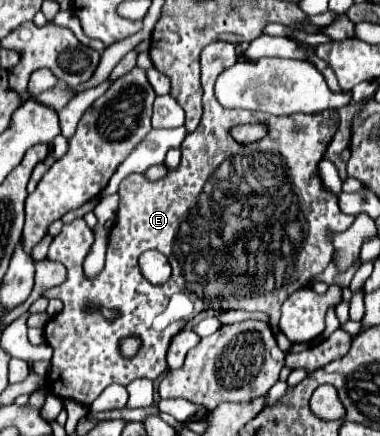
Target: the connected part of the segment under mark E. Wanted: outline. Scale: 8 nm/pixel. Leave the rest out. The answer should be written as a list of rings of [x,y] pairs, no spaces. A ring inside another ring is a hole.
[[[214,42],[202,50],[200,64],[204,88],[204,116],[196,132],[188,134],[180,146],[180,168],[176,172],[168,172],[166,178],[156,182],[146,180],[142,174],[130,174],[120,182],[120,208],[116,214],[116,224],[110,230],[106,266],[94,280],[88,280],[82,272],[82,260],[94,242],[94,232],[88,228],[84,218],[76,218],[74,222],[66,224],[50,244],[48,258],[62,262],[68,270],[66,282],[56,288],[50,288],[44,294],[46,298],[60,298],[64,302],[62,312],[52,316],[44,328],[46,342],[54,348],[52,366],[46,376],[46,386],[52,386],[48,388],[48,392],[52,392],[54,396],[90,406],[100,396],[100,392],[114,382],[130,384],[140,376],[158,376],[166,368],[166,352],[172,336],[178,334],[186,322],[178,320],[156,332],[152,330],[152,320],[166,310],[170,296],[176,292],[184,292],[190,296],[190,300],[194,302],[194,314],[208,308],[260,310],[270,316],[272,326],[278,330],[280,304],[286,300],[286,296],[290,296],[290,292],[304,288],[308,280],[312,280],[328,266],[334,254],[334,244],[330,236],[348,230],[354,222],[354,216],[346,216],[340,212],[338,198],[322,188],[316,170],[316,164],[320,162],[338,126],[336,112],[324,110],[318,114],[264,118],[264,114],[252,110],[228,110],[220,106],[220,102],[216,102],[214,98],[214,82],[218,74],[230,68],[236,60],[238,50],[234,44],[228,42]],[[238,124],[266,124],[268,134],[258,142],[238,144],[230,134],[230,130]],[[222,166],[230,166],[230,172],[224,174],[222,170],[222,174],[218,174]],[[226,226],[244,226],[244,234],[240,238],[226,236]],[[146,250],[158,250],[168,258],[172,266],[172,276],[168,282],[154,286],[142,276],[138,268],[138,258]],[[94,306],[118,308],[122,316],[110,324],[104,320],[98,308],[94,310]],[[130,334],[142,338],[142,348],[136,358],[124,360],[118,352],[118,340]]]

